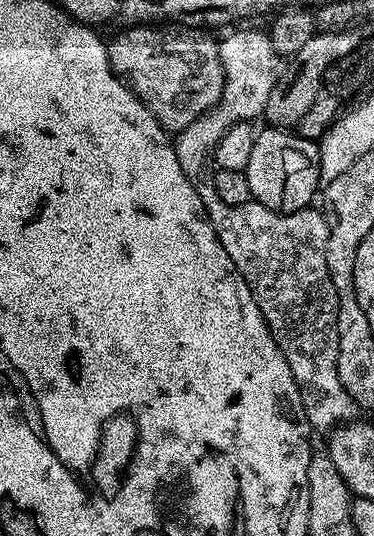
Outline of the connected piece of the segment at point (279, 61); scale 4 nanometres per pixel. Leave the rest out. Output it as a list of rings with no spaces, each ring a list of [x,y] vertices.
[[[248,26],[237,27],[232,30],[237,32],[232,32],[225,40],[219,41],[220,61],[224,67],[224,93],[215,108],[211,108],[205,116],[195,120],[175,137],[176,157],[178,166],[182,166],[182,174],[186,174],[194,190],[198,190],[198,198],[202,198],[202,206],[209,222],[214,226],[226,254],[230,254],[230,262],[234,262],[234,266],[250,286],[254,302],[264,316],[278,350],[282,350],[282,358],[286,358],[290,374],[294,374],[308,425],[313,433],[328,434],[333,428],[357,419],[358,409],[338,378],[338,298],[334,282],[330,282],[330,274],[326,270],[328,221],[325,213],[315,212],[315,207],[312,206],[297,212],[275,212],[255,202],[242,206],[226,206],[226,202],[218,198],[218,190],[214,190],[214,172],[210,165],[222,134],[226,134],[230,125],[237,124],[239,120],[252,122],[255,121],[255,116],[263,117],[264,107],[270,102],[270,94],[286,67],[285,61],[274,50],[272,37],[267,31],[259,32],[256,28],[244,27]]]

